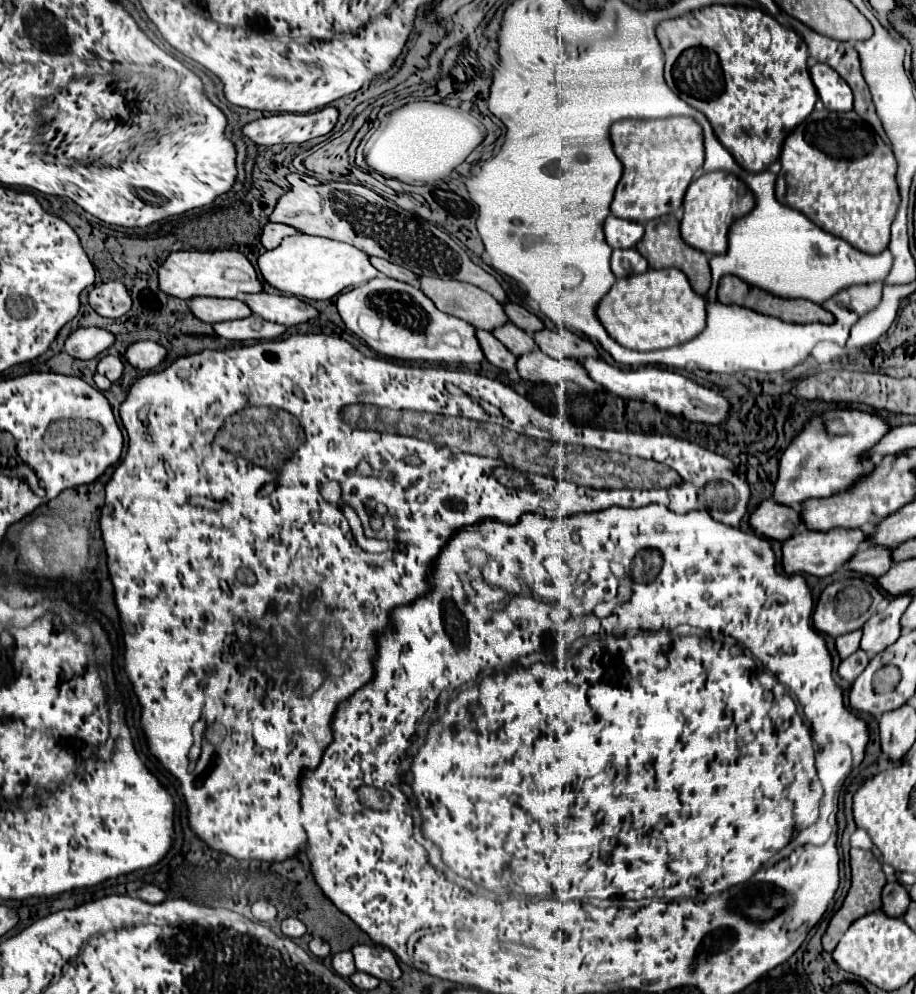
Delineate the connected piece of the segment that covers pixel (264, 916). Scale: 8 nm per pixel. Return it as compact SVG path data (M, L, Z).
M257 900L257 902L251 906L251 912L253 912L255 920L259 920L259 922L271 922L271 920L275 920L275 916L277 916L275 906L269 904L267 900Z

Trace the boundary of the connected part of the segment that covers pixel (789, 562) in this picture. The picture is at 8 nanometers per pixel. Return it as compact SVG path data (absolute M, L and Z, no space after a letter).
M809 528L797 530L789 540L783 542L783 570L787 574L813 574L813 576L829 576L839 568L849 564L849 558L859 550L861 542L867 540L867 532L853 528L833 528L827 532L817 532Z

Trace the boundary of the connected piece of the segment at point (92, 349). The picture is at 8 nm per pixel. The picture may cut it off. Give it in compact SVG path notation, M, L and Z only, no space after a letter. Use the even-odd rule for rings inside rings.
M79 328L67 342L65 352L79 360L91 360L115 344L115 334L105 328Z

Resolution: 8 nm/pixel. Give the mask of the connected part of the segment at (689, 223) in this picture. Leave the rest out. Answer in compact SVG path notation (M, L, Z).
M707 172L689 184L683 208L685 208L681 220L683 240L693 248L703 250L705 254L725 254L729 226L735 222L735 218L741 218L755 208L755 196L747 188L747 184L733 174Z

